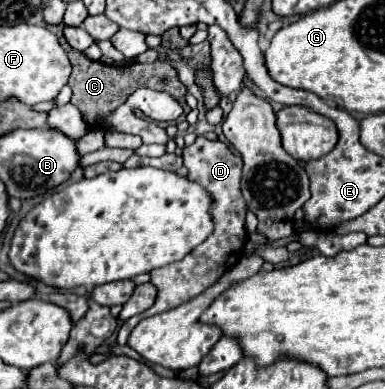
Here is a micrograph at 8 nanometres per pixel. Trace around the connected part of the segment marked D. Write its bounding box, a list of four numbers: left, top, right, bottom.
[117,136,247,346]

